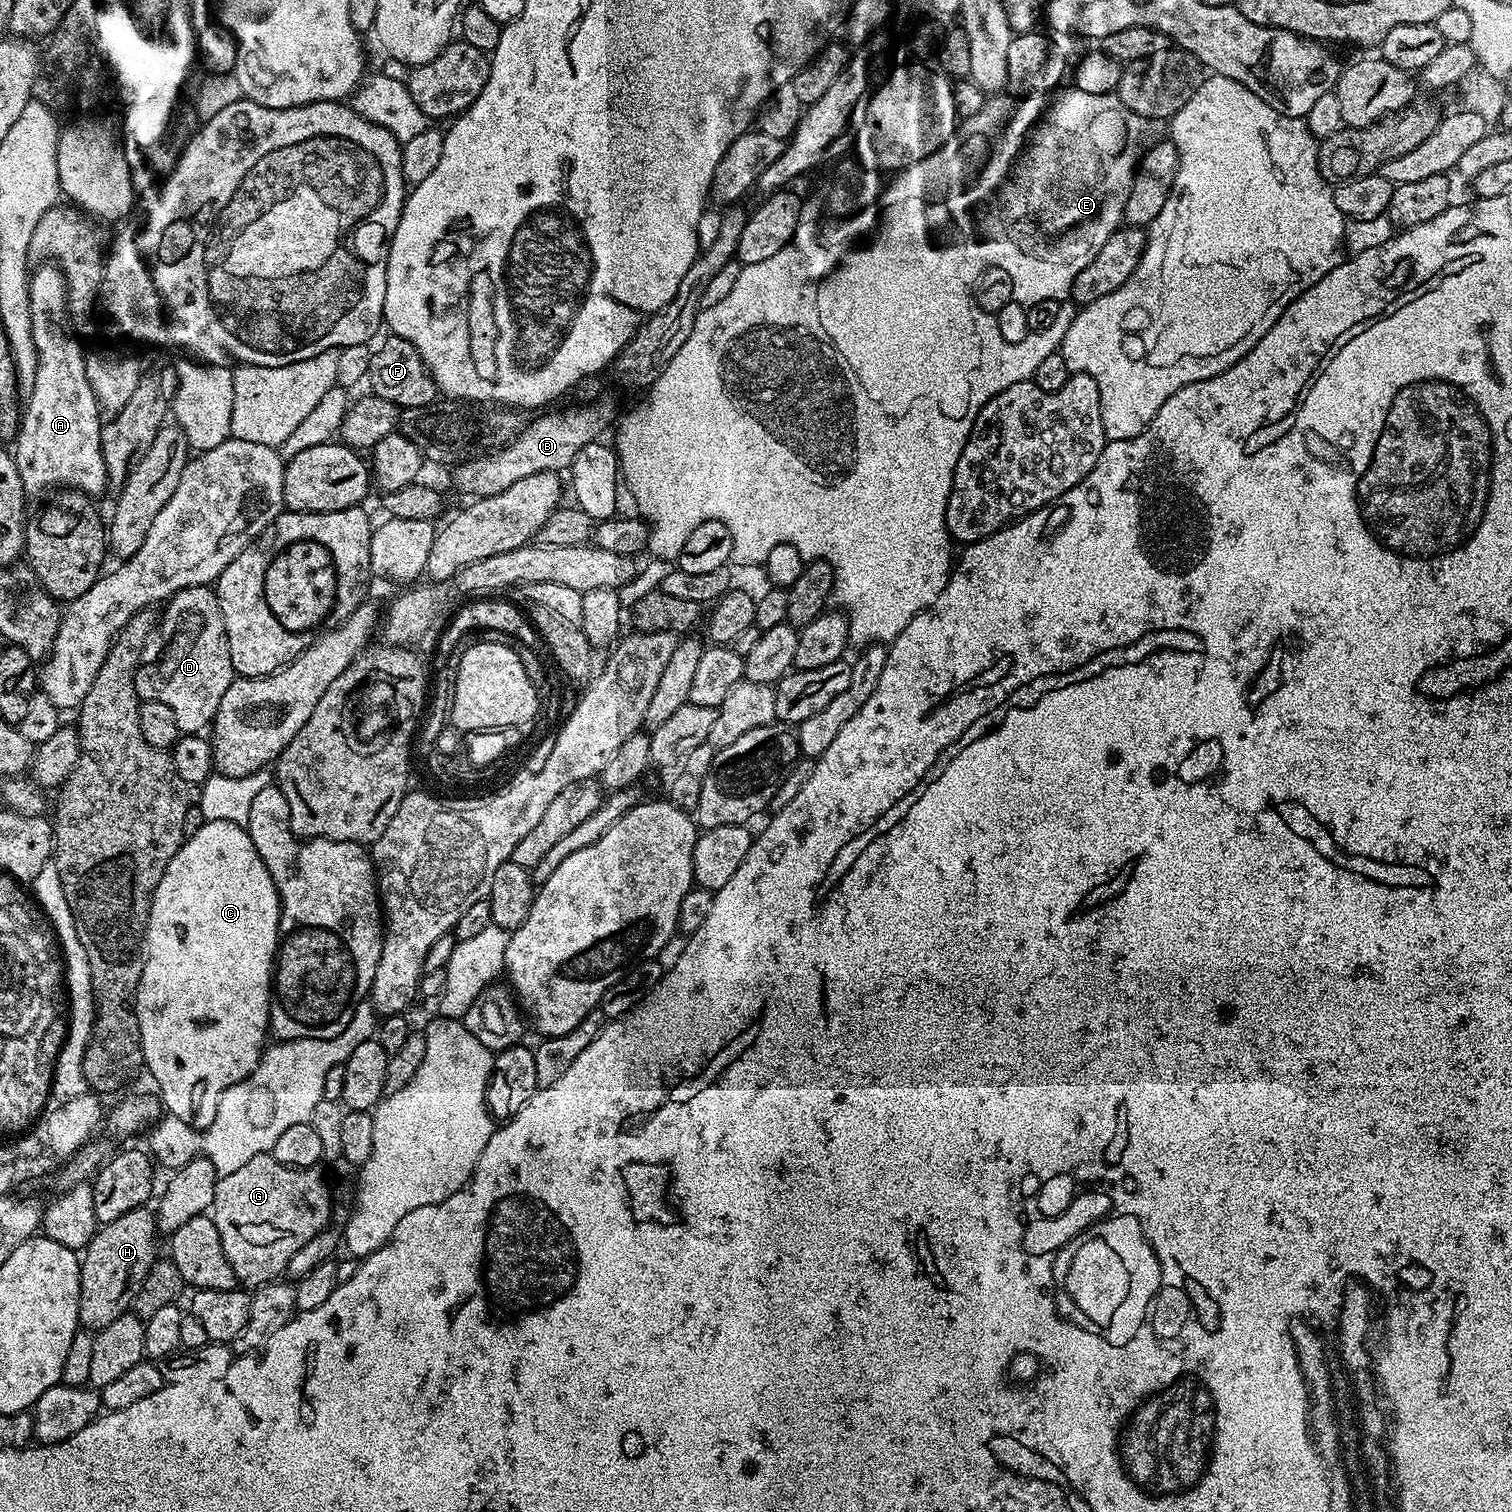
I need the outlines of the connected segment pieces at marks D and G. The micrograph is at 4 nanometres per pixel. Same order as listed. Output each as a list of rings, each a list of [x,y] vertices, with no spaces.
[[[199,584],[193,588],[175,592],[173,596],[168,597],[163,608],[164,613],[162,611],[159,613],[158,623],[148,637],[146,648],[149,653],[156,652],[160,644],[164,644],[164,649],[161,650],[157,660],[145,659],[137,668],[134,678],[136,693],[140,695],[141,700],[163,702],[166,706],[170,706],[170,711],[178,721],[178,730],[182,734],[200,734],[211,725],[218,702],[222,702],[222,694],[230,690],[234,679],[230,662],[230,646],[226,638],[226,626],[220,603],[211,587]]]
[[[265,1154],[250,1158],[234,1174],[217,1179],[210,1215],[214,1226],[218,1226],[222,1250],[245,1289],[255,1290],[279,1281],[287,1273],[291,1256],[302,1250],[314,1234],[329,1227],[334,1203],[328,1180],[320,1171],[319,1167],[282,1166],[282,1162]]]

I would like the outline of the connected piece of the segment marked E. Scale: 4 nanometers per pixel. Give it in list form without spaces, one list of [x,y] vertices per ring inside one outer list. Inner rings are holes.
[[[1074,86],[1066,88],[1048,98],[1053,100],[1044,96],[1009,98],[1004,94],[985,99],[982,110],[960,120],[955,134],[934,154],[893,175],[892,185],[889,188],[887,185],[870,207],[821,228],[800,223],[798,230],[794,230],[794,238],[774,258],[741,267],[738,282],[734,282],[730,294],[718,306],[697,311],[690,338],[686,338],[682,350],[670,358],[666,370],[647,389],[648,397],[625,414],[614,439],[623,487],[627,495],[628,492],[632,495],[641,512],[637,513],[650,529],[649,553],[653,552],[660,560],[675,561],[686,538],[707,520],[722,522],[730,530],[733,565],[760,566],[774,546],[794,546],[805,561],[825,560],[834,570],[832,595],[848,618],[848,639],[853,645],[891,644],[918,613],[936,601],[954,567],[954,541],[946,526],[946,502],[952,493],[958,458],[962,458],[962,450],[972,437],[974,422],[982,406],[1006,390],[1006,386],[1033,379],[1043,360],[1059,352],[1062,338],[1070,330],[1070,319],[1061,318],[1054,326],[1046,326],[1046,330],[1029,332],[1022,342],[1006,342],[995,315],[978,306],[974,285],[987,268],[1001,268],[1010,274],[1010,282],[1014,282],[1015,303],[1031,306],[1047,300],[1067,301],[1074,278],[1090,266],[1106,238],[1121,227],[1140,159],[1161,135],[1159,119],[1148,119],[1127,109],[1113,93],[1086,94],[1086,90]]]

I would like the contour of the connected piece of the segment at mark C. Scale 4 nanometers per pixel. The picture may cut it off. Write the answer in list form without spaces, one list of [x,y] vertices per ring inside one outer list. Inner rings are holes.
[[[205,820],[204,825],[180,845],[178,854],[174,854],[174,858],[170,858],[170,862],[154,890],[148,915],[148,929],[144,932],[142,949],[144,965],[140,975],[140,985],[136,991],[136,1017],[144,1051],[144,1068],[152,1075],[153,1082],[160,1087],[158,1095],[167,1115],[186,1122],[191,1128],[197,1130],[208,1128],[210,1122],[214,1120],[218,1102],[224,1091],[230,1086],[242,1082],[242,1078],[249,1076],[258,1066],[260,1056],[264,1052],[266,1041],[270,1036],[268,1015],[272,1005],[274,957],[278,951],[279,934],[280,899],[278,890],[274,886],[274,878],[270,878],[270,870],[266,870],[266,862],[262,862],[262,858],[258,858],[258,850],[254,850],[254,842],[250,842],[247,827],[234,822]]]

